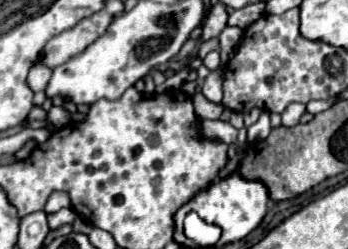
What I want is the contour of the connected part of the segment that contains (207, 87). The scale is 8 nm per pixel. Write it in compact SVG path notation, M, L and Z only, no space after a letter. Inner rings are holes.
M211 71L205 77L205 81L201 85L201 91L209 101L221 103L221 99L223 99L223 73L221 71Z

